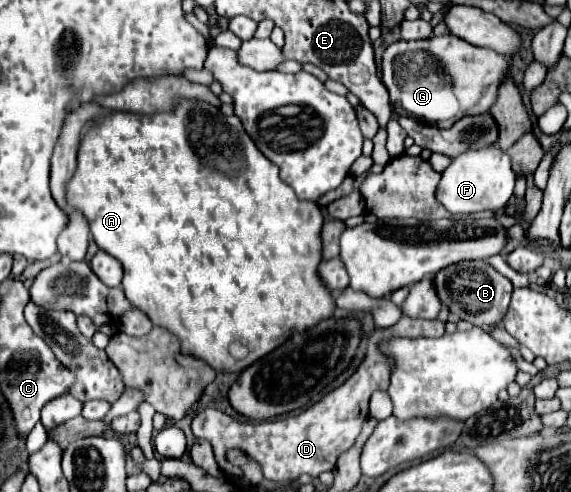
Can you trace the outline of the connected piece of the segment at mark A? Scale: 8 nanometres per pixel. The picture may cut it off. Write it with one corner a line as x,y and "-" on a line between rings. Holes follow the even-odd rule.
181,98
169,112
155,112
155,114
111,112
109,116
103,118
103,122
89,128
87,134
83,136
77,152
77,170
65,186
65,196
69,208
75,208
85,216
97,246
107,254
115,256
123,264
123,272
125,272
123,290
127,300
135,308
143,310
153,320
155,326
169,328
175,336
179,336
181,344
185,344
183,350
185,354
205,360
215,370
229,370
229,372
243,370
245,366
265,356
269,350
277,348
277,344
281,344
281,340
285,340
289,332
307,328
309,324
315,324
325,316
331,316
335,310
331,292
321,284
321,280
317,280
317,264
321,262
319,232
323,226
321,208
315,202
299,200
295,192
279,178
279,168
257,150
253,140
247,136
241,120
235,114
225,116
217,106
209,102
-
235,340
247,346
249,350
247,358
235,360
229,354
229,344
233,344

